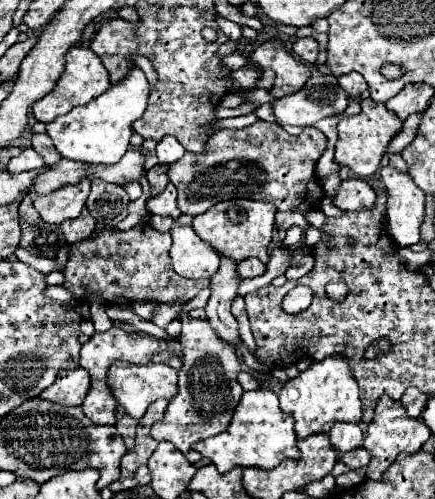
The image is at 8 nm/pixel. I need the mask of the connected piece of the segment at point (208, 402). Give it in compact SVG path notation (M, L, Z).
M184 316L180 344L184 366L180 368L178 376L178 396L170 400L164 420L152 426L150 436L156 442L172 442L192 464L196 464L200 460L200 454L192 450L192 444L216 436L228 428L234 408L238 406L244 390L236 380L240 372L240 360L234 346L222 342L210 328L208 320L194 320Z

